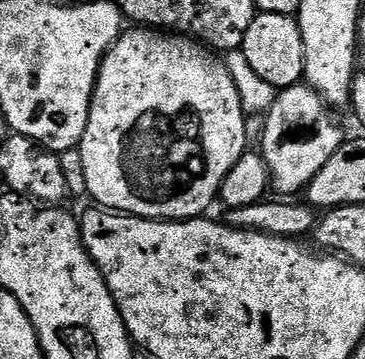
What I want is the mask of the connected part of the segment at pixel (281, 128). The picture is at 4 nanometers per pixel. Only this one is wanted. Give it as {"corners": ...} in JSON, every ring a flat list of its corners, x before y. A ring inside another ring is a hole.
{"corners":[[305,84,290,86,287,90,280,90,275,93,272,108,264,115,266,127,262,130,262,147,260,153,262,159,266,161,266,171,270,174,270,186,273,193,278,196,290,196,286,194,301,195,309,186,310,181,336,156,336,152,341,148,344,141,342,126,334,119,335,111,327,106,325,100,321,98,312,87]]}

